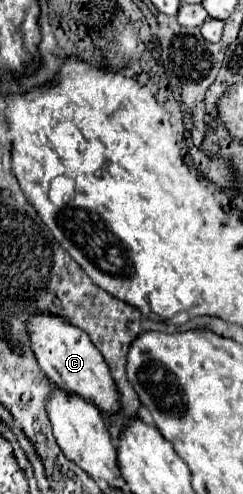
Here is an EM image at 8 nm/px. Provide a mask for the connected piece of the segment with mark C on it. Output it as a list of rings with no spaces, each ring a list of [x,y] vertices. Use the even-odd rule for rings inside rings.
[[[32,312],[32,316],[26,322],[26,330],[32,342],[32,352],[42,368],[42,372],[52,380],[62,384],[60,388],[78,392],[80,396],[92,400],[102,412],[116,412],[118,410],[118,390],[110,376],[110,370],[102,358],[102,354],[96,350],[92,340],[86,332],[82,332],[78,326],[70,324],[58,314],[52,312]]]

